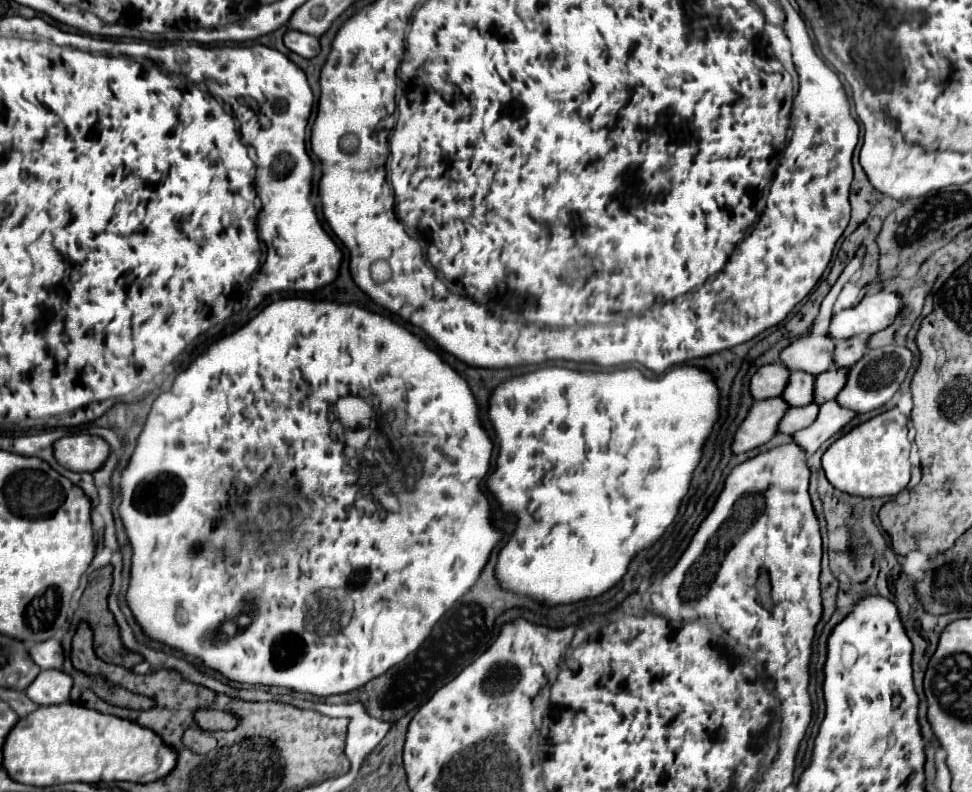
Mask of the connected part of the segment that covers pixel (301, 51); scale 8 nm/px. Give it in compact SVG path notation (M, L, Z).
M288 30L284 34L284 46L302 58L314 58L320 52L318 38L296 30Z

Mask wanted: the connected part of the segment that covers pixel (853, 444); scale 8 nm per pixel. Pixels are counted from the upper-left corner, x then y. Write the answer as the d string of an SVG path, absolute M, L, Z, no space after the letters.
M892 408L840 436L822 456L828 482L852 496L896 496L910 482L910 440L906 416Z

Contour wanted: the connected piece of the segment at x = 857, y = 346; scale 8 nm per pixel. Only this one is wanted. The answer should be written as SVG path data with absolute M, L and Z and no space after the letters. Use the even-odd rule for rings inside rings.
M848 338L848 340L838 340L834 348L834 366L836 368L850 368L856 364L866 352L866 338Z

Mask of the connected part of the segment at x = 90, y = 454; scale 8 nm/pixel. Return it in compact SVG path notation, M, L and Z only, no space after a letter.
M64 436L54 442L54 458L72 472L94 472L108 458L108 444L100 436Z

